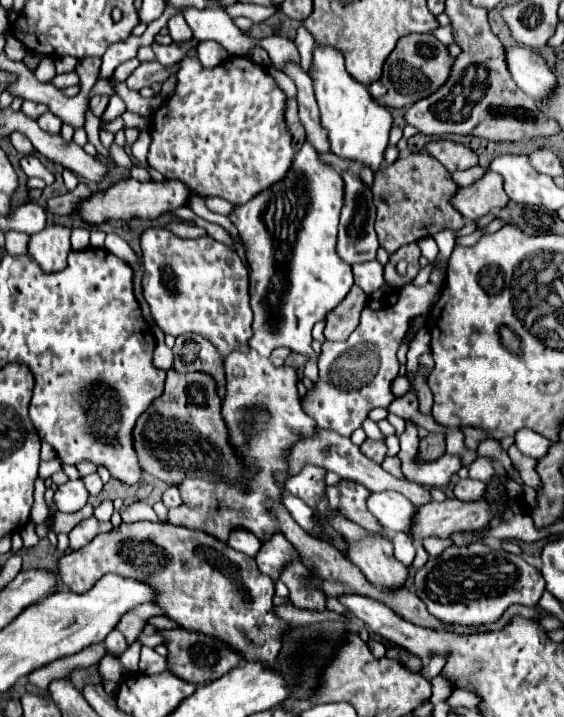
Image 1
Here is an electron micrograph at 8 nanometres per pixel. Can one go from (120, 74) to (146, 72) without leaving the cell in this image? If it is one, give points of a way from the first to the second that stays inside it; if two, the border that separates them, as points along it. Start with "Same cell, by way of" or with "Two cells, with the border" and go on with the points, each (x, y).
Two cells, with the border (125, 82), (127, 80), (127, 77), (131, 75), (131, 73), (142, 63)

